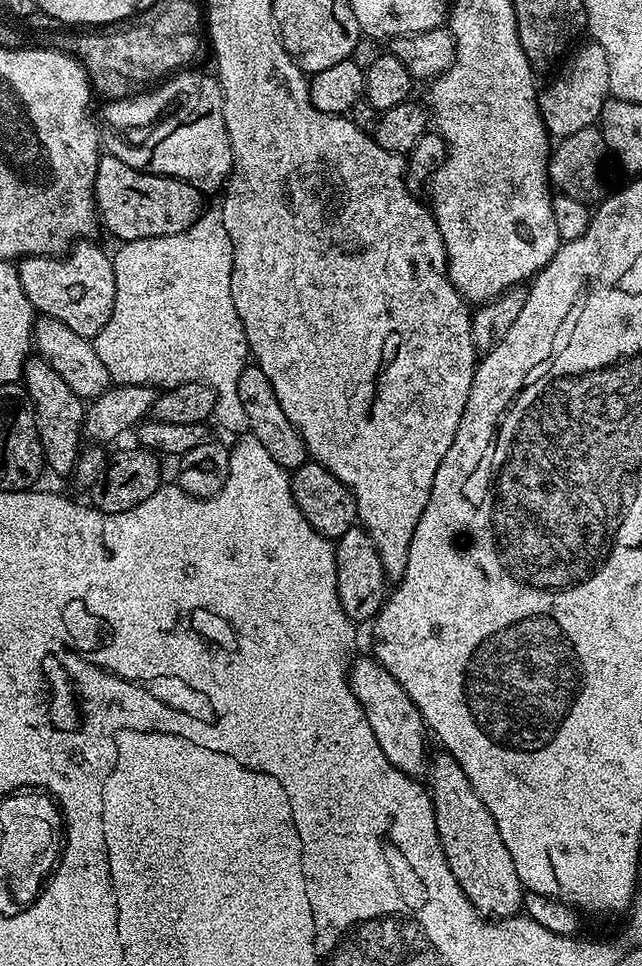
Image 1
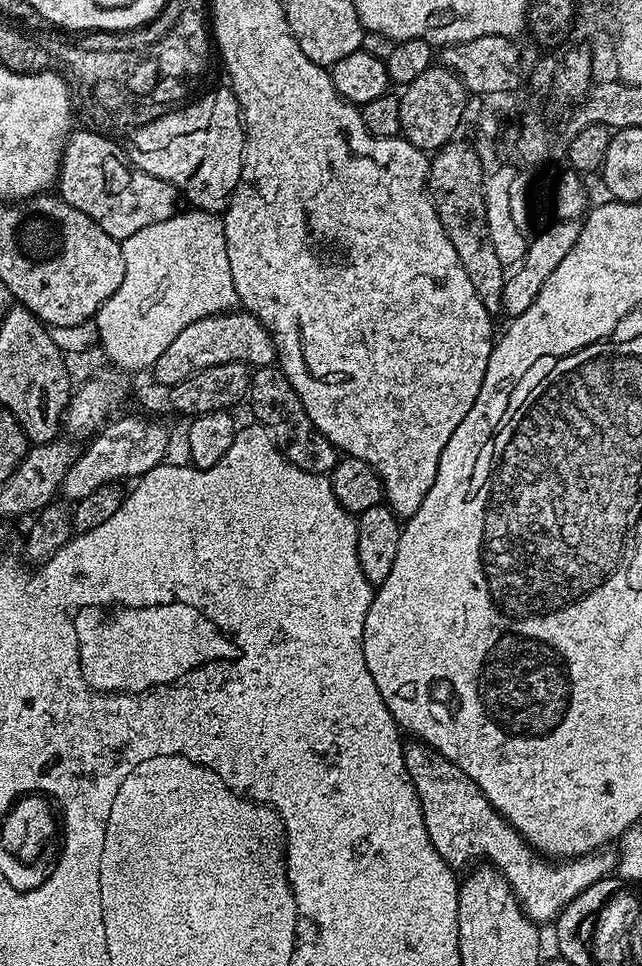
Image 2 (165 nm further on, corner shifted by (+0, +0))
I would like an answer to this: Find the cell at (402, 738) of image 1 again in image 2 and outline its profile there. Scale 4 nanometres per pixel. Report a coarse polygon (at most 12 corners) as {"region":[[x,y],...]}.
{"region":[[405,743],[426,834],[454,870],[487,862],[524,915],[555,921],[617,871],[608,846],[541,856],[430,745]]}

